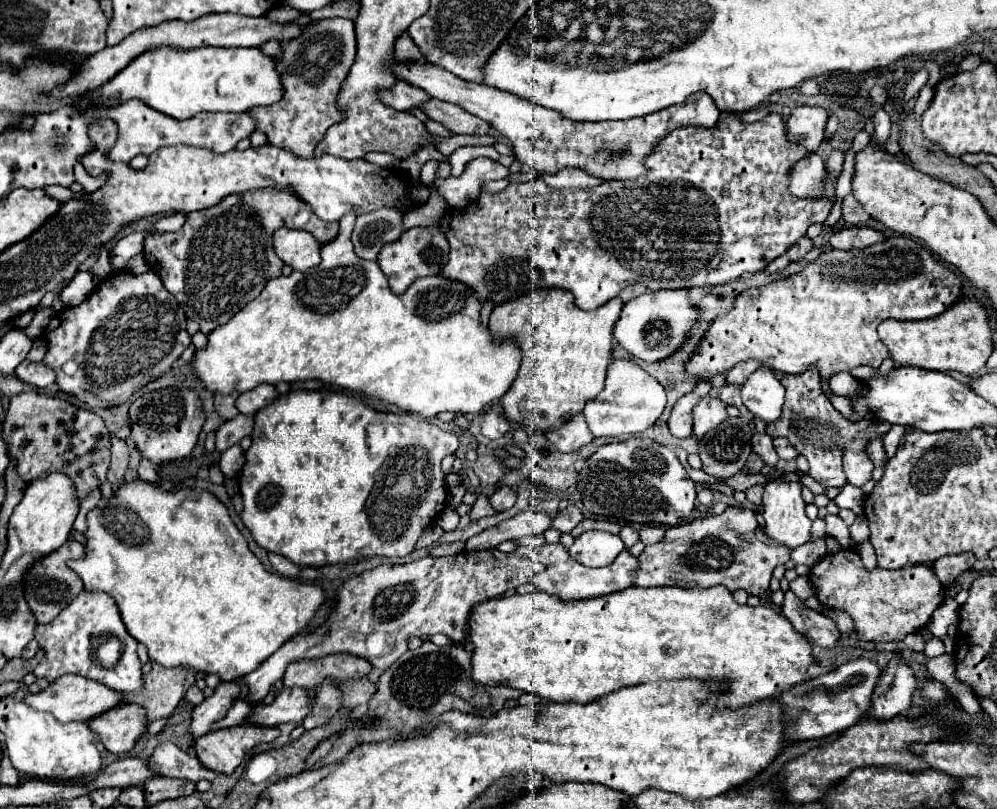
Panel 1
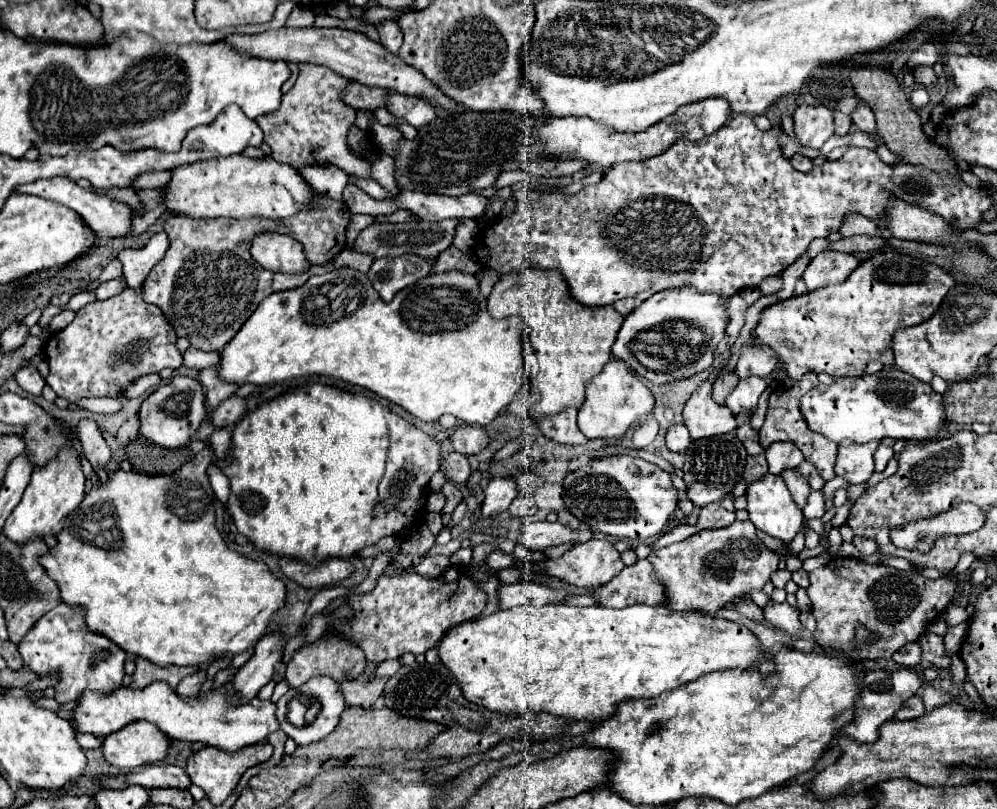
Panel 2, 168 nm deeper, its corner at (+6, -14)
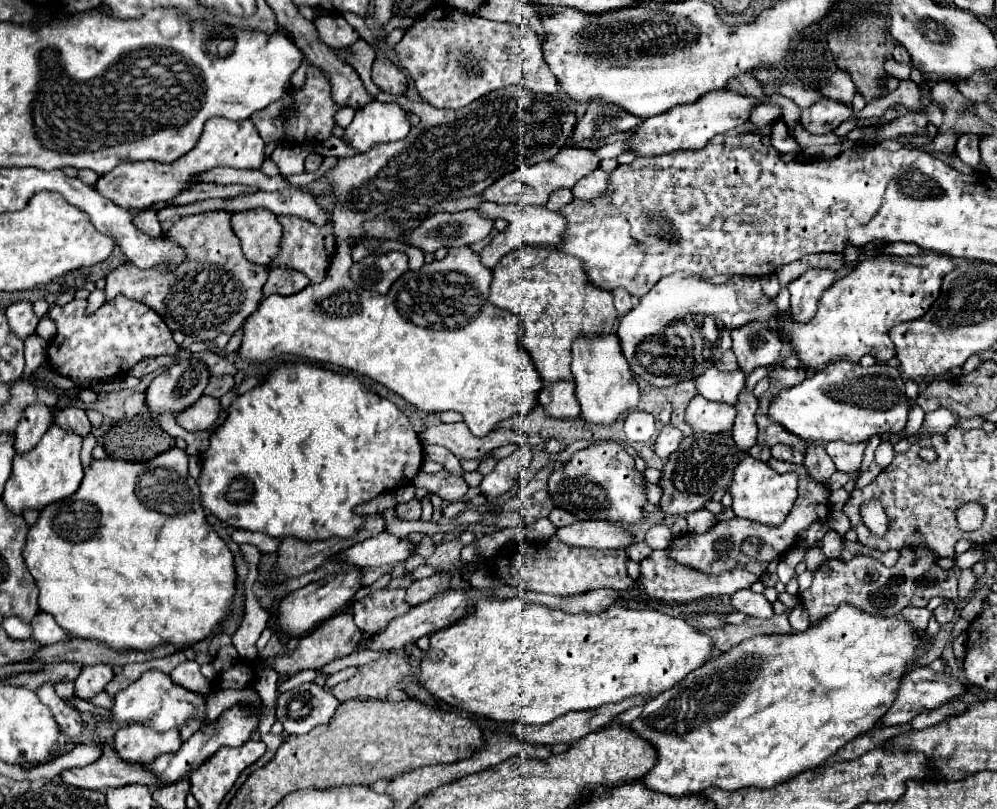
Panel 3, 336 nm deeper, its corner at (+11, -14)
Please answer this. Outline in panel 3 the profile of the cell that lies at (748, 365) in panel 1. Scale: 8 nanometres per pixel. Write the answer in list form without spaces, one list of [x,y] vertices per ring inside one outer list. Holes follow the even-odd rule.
[[[750,322],[732,332],[732,350],[736,352],[738,366],[746,376],[756,368],[770,368],[778,362],[782,340],[772,324]]]

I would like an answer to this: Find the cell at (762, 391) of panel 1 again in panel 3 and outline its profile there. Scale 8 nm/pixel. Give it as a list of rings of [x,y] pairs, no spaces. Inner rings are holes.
[[[710,368],[702,376],[696,376],[696,384],[698,394],[702,394],[706,400],[734,406],[738,402],[738,394],[746,386],[746,374],[740,370],[718,372],[716,368]]]

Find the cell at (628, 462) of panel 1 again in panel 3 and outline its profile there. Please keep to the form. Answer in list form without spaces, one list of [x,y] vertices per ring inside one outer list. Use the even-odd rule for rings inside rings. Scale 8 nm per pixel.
[[[598,442],[572,456],[560,470],[556,470],[550,480],[552,502],[578,520],[608,520],[626,526],[640,524],[644,518],[646,498],[646,478],[636,470],[634,458],[618,442]]]

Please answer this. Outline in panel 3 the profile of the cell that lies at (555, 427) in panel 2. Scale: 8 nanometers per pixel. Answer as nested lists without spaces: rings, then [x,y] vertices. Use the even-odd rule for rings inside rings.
[[[574,382],[554,384],[540,390],[538,404],[550,420],[578,420],[578,402],[574,400]]]

